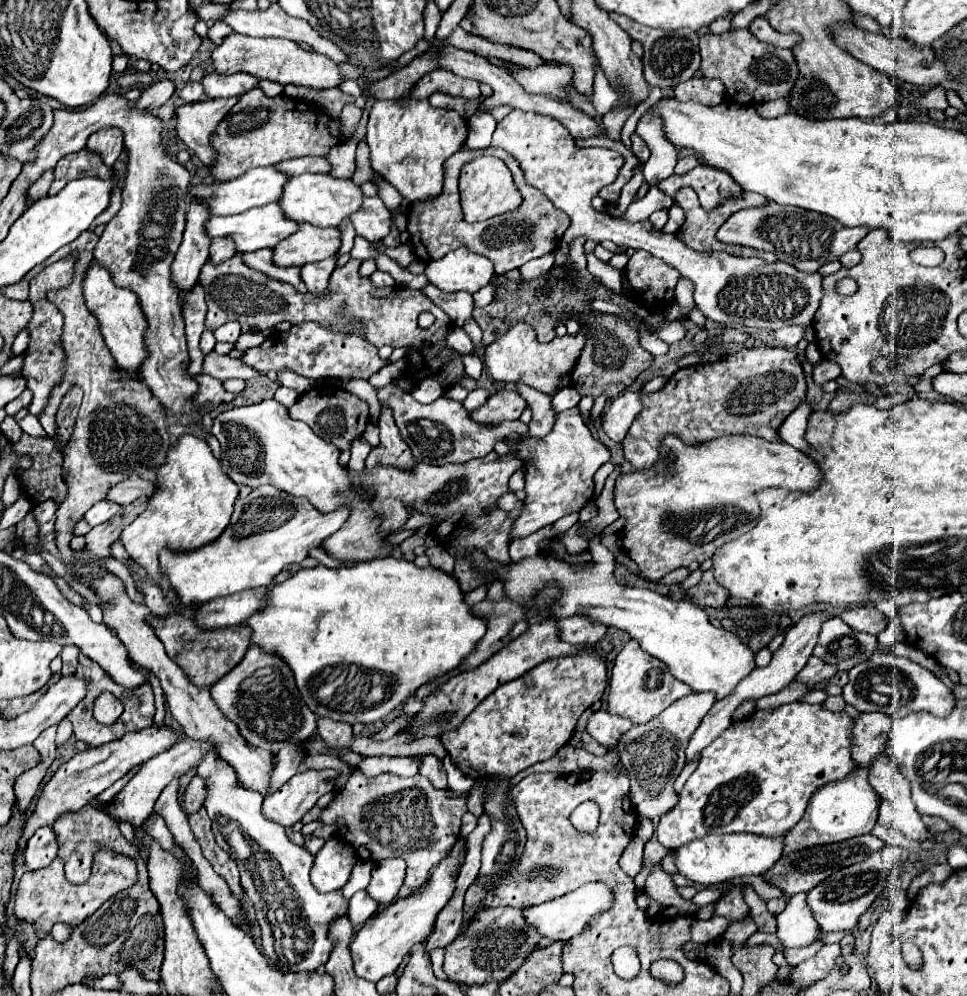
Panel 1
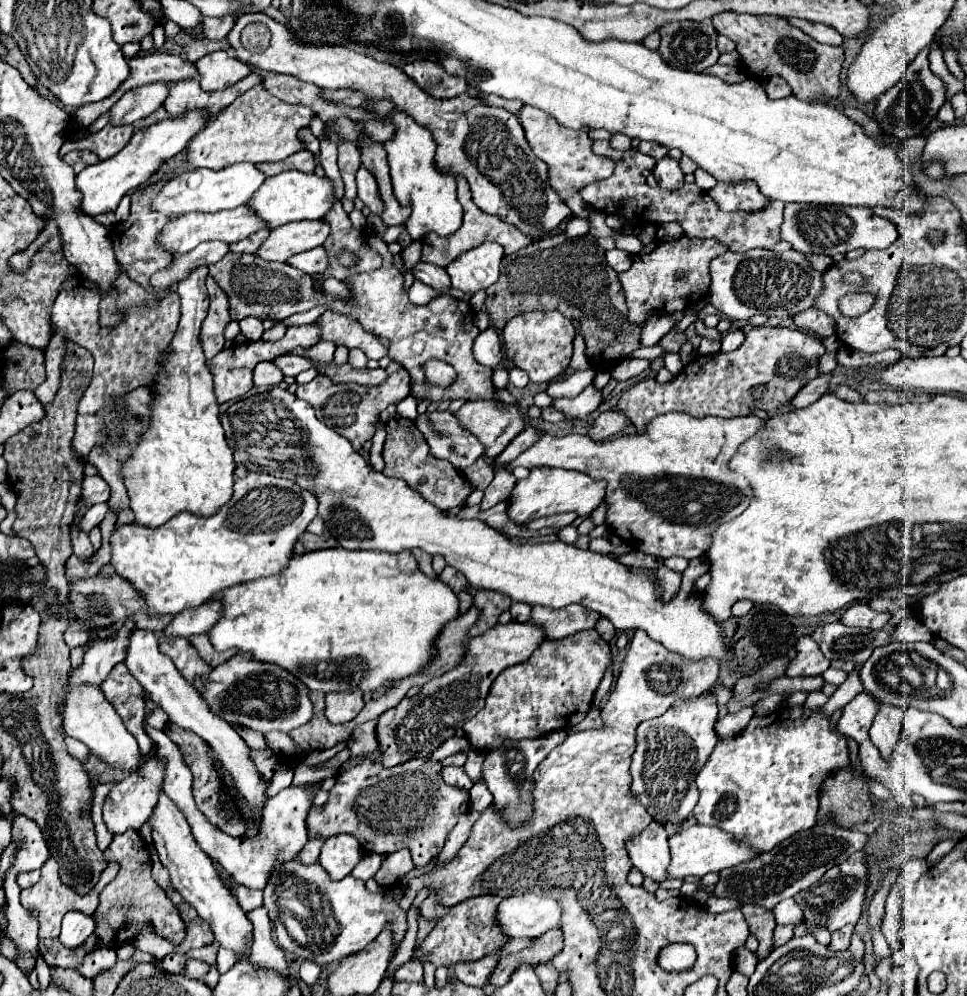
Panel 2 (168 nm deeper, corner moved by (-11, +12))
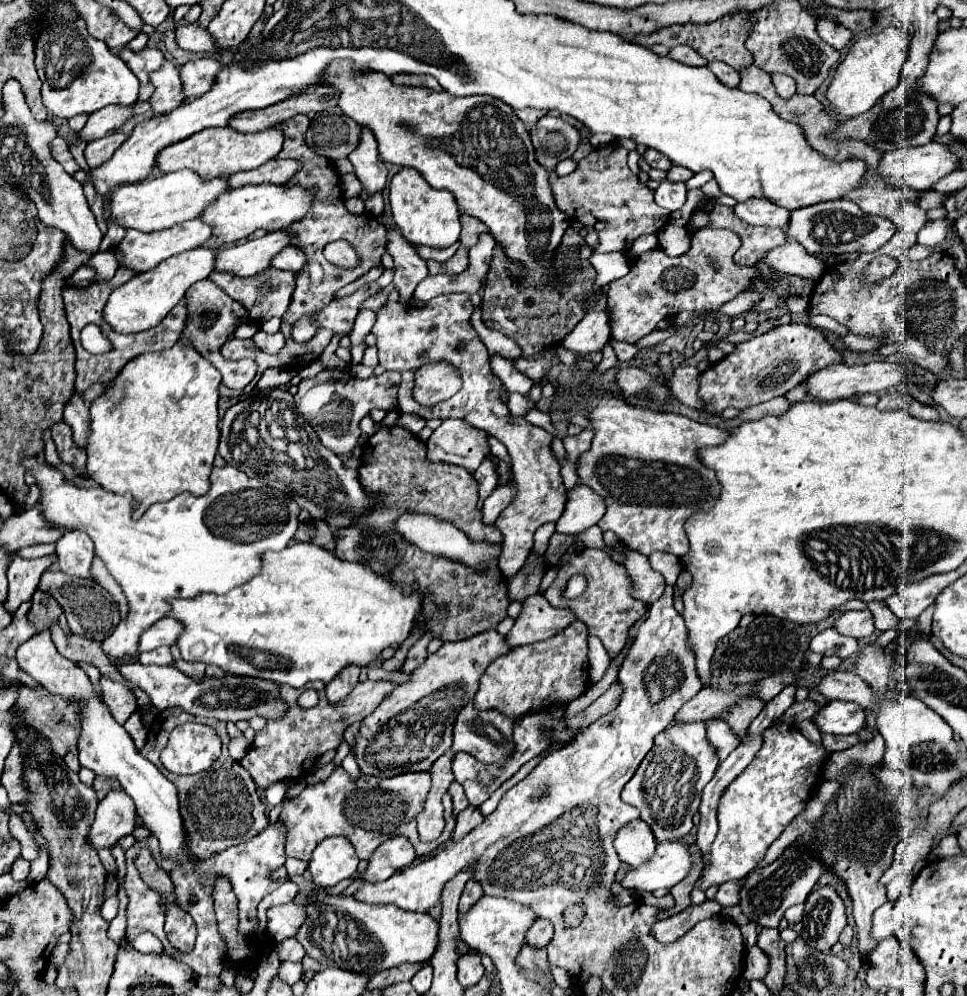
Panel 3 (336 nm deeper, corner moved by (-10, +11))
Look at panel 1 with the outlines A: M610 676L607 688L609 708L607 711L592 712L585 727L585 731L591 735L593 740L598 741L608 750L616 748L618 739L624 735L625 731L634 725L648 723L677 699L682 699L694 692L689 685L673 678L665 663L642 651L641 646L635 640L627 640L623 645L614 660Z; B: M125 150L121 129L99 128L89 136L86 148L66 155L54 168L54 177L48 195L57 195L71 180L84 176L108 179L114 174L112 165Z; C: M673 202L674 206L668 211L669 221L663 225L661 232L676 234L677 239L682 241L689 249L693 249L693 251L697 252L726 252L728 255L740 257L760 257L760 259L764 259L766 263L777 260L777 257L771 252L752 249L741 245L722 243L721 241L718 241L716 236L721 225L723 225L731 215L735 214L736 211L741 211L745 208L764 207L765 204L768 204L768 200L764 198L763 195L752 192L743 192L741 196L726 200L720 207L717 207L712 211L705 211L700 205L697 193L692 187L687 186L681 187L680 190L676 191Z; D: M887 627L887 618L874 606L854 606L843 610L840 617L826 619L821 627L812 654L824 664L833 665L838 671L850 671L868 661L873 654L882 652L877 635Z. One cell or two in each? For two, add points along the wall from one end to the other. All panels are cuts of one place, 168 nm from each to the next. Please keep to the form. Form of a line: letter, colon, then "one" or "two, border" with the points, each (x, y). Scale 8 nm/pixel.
A: two, border (607, 711), (627, 718), (634, 724)
B: two, border (86, 149), (93, 150), (111, 167)
C: two, border (674, 206), (677, 205), (683, 212), (683, 219), (676, 233)
D: two, border (839, 618), (854, 630), (868, 632), (875, 636)

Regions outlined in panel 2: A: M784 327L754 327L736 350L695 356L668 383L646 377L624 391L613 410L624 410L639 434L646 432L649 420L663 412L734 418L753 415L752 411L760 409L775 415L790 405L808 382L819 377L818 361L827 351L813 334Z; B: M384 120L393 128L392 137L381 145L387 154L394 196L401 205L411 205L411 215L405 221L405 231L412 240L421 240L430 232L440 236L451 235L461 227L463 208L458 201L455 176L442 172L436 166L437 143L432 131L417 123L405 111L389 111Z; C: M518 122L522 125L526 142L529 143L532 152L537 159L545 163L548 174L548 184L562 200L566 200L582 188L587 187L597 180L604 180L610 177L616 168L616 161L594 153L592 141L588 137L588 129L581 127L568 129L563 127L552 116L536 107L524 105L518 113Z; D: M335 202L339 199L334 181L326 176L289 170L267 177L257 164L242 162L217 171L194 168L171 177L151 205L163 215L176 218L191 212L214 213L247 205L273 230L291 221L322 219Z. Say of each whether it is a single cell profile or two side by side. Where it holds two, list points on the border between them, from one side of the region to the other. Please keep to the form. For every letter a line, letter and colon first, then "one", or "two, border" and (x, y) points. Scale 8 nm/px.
A: one
B: one
C: one
D: two, border (267, 177), (256, 191), (247, 204)

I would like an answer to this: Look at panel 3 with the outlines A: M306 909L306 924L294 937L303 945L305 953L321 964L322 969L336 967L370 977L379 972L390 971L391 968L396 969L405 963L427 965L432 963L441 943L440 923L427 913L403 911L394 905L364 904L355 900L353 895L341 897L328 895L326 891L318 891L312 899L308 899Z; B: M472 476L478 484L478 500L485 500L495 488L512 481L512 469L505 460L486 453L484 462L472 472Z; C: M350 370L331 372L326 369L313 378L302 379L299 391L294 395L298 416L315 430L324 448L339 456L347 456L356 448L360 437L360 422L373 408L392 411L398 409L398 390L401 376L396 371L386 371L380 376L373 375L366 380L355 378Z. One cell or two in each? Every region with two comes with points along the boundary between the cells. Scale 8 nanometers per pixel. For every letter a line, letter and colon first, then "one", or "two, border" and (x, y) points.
A: one
B: two, border (484, 461), (488, 459), (494, 465), (497, 476), (496, 484), (498, 486)
C: one

